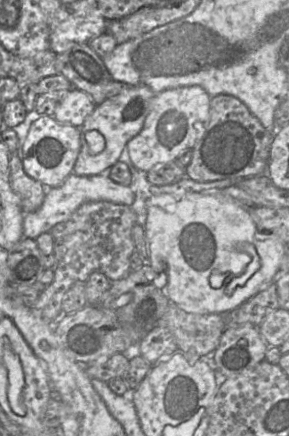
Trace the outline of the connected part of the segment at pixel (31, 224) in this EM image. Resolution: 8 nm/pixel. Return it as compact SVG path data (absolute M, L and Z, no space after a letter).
M72 173L61 186L46 188L43 204L37 211L24 213L23 235L36 239L40 234L50 232L53 226L67 221L82 204L87 202L108 201L132 207L134 199L135 195L130 186L118 184L107 175L78 176Z

